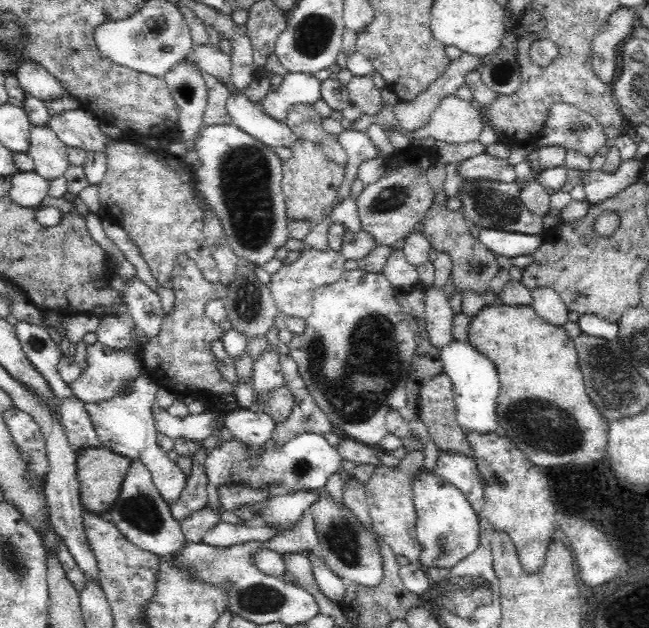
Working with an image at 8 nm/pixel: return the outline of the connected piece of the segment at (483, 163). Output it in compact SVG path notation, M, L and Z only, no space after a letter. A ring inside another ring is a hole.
M486 152L477 154L459 164L460 179L466 180L498 180L514 182L518 178L514 165L508 158L496 158Z

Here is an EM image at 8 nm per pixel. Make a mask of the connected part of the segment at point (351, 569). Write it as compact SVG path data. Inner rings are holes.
M323 487L318 490L318 498L309 506L308 512L314 521L318 544L317 552L328 568L338 576L354 586L376 586L384 576L383 558L377 543L375 533L362 524L356 514L343 502L331 498L331 494Z

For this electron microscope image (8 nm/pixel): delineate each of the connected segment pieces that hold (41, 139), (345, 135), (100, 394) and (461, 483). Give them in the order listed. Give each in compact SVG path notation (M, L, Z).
M32 126L26 153L33 160L34 171L48 182L64 175L71 165L67 149L49 126Z
M344 129L336 137L342 148L346 151L347 162L343 182L338 188L339 201L347 198L350 194L351 185L357 178L357 168L370 158L378 156L378 148L368 139L365 132Z
M99 341L87 346L86 365L77 380L68 385L74 396L84 404L100 404L100 402L124 396L126 388L133 384L135 378L146 374L144 366L132 354L122 350L112 350Z
M446 451L439 452L432 474L459 488L475 512L479 513L485 503L485 494L476 459L464 457L464 454L454 453L454 451Z

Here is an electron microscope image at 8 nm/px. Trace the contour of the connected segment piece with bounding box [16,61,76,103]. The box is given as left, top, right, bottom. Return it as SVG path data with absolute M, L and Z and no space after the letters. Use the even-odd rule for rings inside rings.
M24 61L18 67L16 77L26 95L44 101L44 103L64 97L76 97L70 94L57 78L32 61Z

